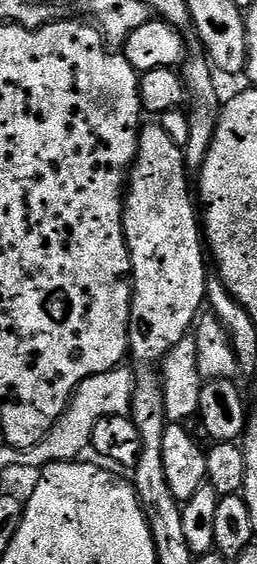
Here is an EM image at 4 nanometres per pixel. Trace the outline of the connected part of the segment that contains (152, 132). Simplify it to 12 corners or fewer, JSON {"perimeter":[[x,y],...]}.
{"perimeter":[[144,124],[123,198],[127,343],[162,362],[207,300],[183,146]]}

